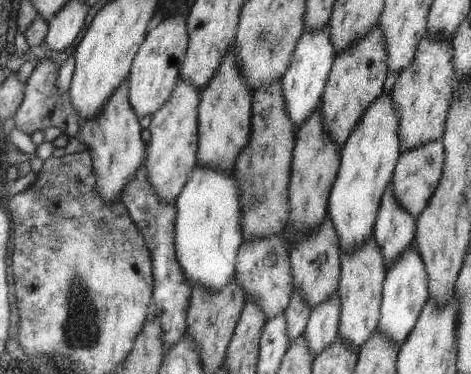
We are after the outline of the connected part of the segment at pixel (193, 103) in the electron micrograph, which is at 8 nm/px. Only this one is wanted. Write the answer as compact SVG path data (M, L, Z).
M182 78L175 89L173 98L152 118L150 130L153 140L151 140L151 146L148 146L147 170L149 170L151 184L155 186L159 196L167 200L169 204L177 204L179 196L190 183L190 176L199 166L201 104L202 89L197 84L193 84L191 80Z

